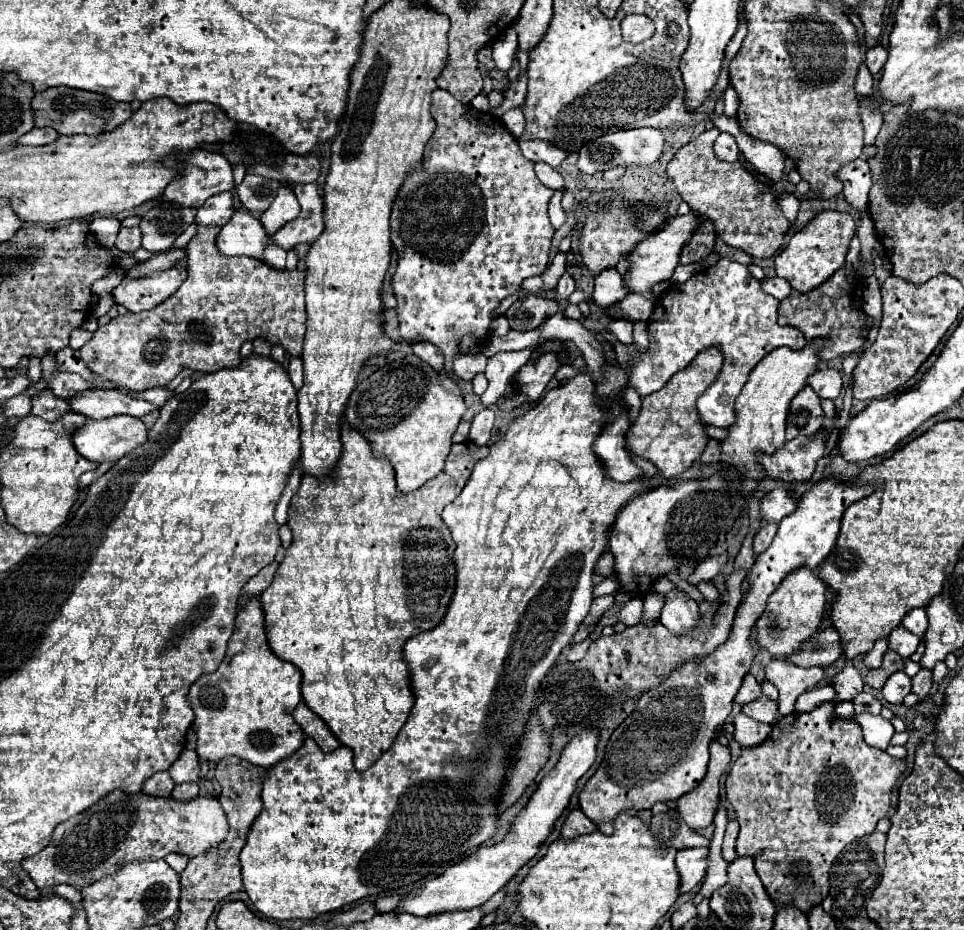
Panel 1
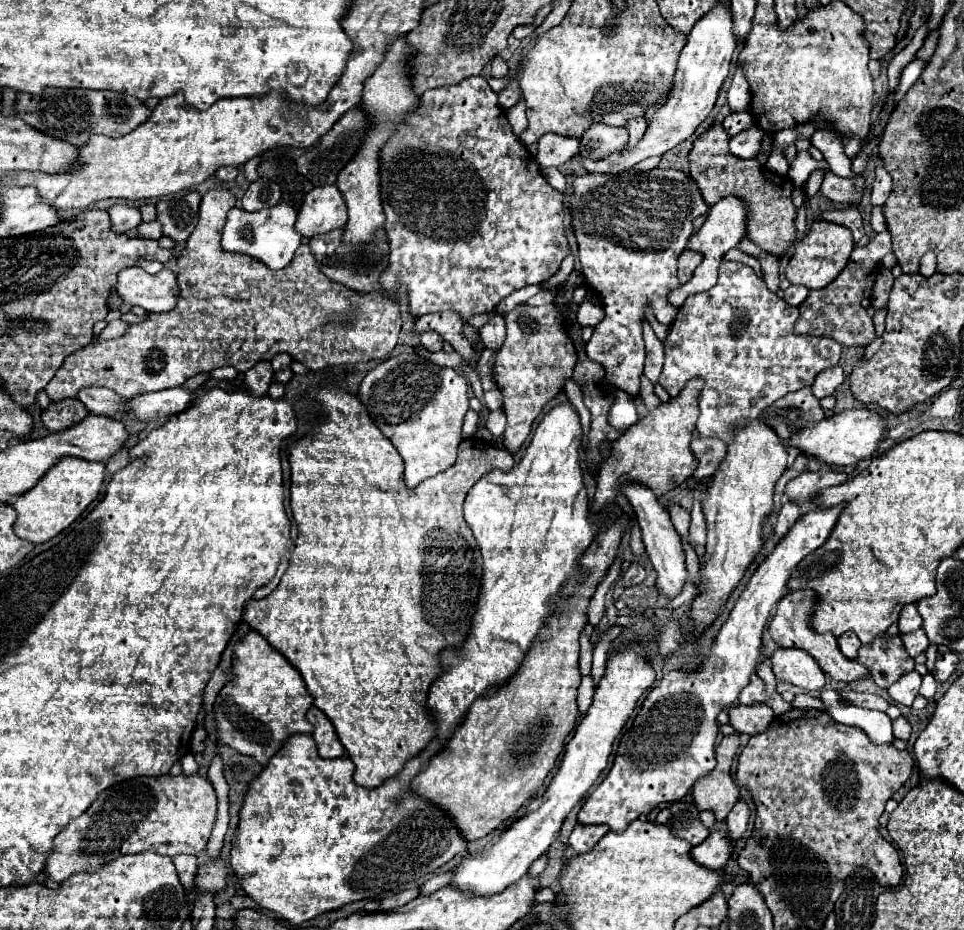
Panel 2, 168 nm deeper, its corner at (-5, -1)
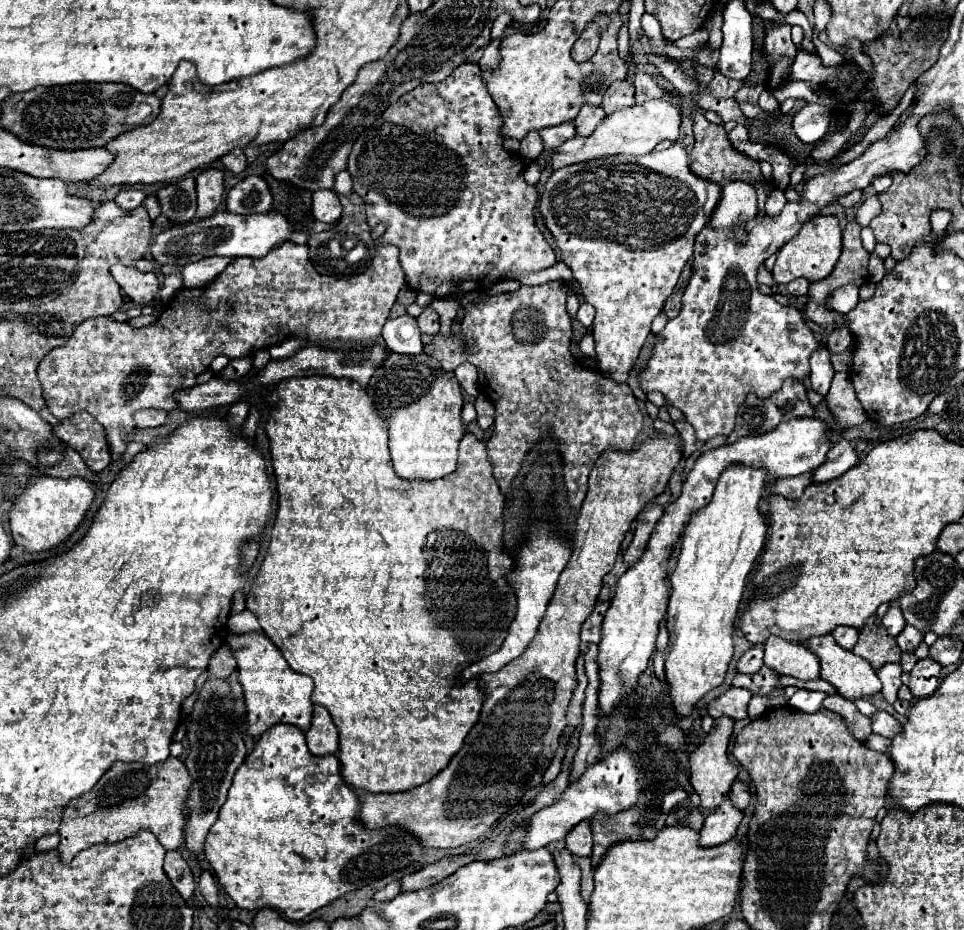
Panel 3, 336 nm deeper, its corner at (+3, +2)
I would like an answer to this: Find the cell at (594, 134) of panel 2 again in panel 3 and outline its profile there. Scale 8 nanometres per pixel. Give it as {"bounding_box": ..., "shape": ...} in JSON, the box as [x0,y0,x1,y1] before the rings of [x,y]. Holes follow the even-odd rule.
{"bounding_box":[573,104,605,136],"shape":[[[585,104],[585,106],[579,110],[579,116],[577,116],[575,122],[573,122],[577,134],[579,134],[579,136],[591,136],[591,132],[595,132],[597,124],[603,122],[603,116],[605,116],[603,108]]]}

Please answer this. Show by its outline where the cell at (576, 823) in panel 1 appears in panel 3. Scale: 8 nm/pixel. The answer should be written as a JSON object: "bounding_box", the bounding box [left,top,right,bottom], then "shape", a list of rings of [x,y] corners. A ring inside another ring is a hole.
{"bounding_box":[565,820,593,856],"shape":[[[583,820],[575,828],[571,828],[565,836],[565,844],[567,850],[575,856],[591,856],[591,848],[593,848],[591,820]]]}

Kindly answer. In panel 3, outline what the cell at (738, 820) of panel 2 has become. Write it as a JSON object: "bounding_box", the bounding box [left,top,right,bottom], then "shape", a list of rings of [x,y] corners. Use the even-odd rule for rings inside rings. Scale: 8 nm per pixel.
{"bounding_box":[729,782,749,810],"shape":[[[733,782],[731,790],[729,790],[729,800],[733,804],[737,804],[739,810],[745,810],[749,804],[749,786],[745,782]]]}

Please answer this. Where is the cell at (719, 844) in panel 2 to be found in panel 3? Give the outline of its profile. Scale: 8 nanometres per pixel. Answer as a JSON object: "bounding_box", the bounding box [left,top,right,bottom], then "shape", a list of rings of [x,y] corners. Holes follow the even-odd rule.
{"bounding_box":[699,800,743,846],"shape":[[[725,800],[715,812],[705,818],[705,824],[699,832],[699,846],[719,846],[735,838],[737,826],[743,818],[743,812],[737,810],[729,800]]]}

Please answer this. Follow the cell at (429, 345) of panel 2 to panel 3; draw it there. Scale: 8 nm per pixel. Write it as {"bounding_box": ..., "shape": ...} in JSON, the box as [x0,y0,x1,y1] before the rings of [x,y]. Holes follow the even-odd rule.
{"bounding_box":[417,308,439,336],"shape":[[[425,308],[423,310],[423,314],[417,318],[417,324],[419,324],[419,330],[421,330],[421,334],[431,334],[431,336],[435,336],[437,332],[439,332],[439,316],[437,316],[437,312],[433,310],[433,308]]]}

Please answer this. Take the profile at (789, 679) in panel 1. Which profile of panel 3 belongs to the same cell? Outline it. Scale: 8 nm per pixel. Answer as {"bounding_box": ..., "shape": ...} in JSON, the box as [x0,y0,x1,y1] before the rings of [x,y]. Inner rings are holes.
{"bounding_box":[763,636,819,682],"shape":[[[777,636],[767,638],[763,662],[767,668],[773,668],[777,674],[787,674],[803,682],[819,678],[817,656],[807,648],[803,648],[801,644],[787,642]]]}

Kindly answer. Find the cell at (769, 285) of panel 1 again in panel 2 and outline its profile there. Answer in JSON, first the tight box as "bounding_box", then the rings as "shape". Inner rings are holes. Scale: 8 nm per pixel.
{"bounding_box":[785,285,809,305],"shape":[[[791,285],[787,291],[785,291],[785,301],[789,301],[791,305],[801,305],[809,295],[809,289],[803,287],[803,285]]]}

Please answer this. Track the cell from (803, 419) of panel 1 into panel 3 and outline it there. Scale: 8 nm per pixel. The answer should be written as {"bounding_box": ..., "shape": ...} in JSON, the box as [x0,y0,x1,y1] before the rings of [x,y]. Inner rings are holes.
{"bounding_box":[727,380,813,442],"shape":[[[785,380],[781,390],[775,392],[771,398],[767,400],[759,400],[757,396],[749,394],[747,400],[743,402],[743,406],[739,408],[739,416],[737,416],[737,424],[733,428],[733,432],[727,436],[727,442],[737,442],[743,436],[753,436],[753,434],[761,434],[761,432],[769,432],[773,430],[777,424],[787,422],[791,418],[799,418],[799,416],[813,416],[813,406],[807,400],[807,390],[805,384],[799,380]]]}

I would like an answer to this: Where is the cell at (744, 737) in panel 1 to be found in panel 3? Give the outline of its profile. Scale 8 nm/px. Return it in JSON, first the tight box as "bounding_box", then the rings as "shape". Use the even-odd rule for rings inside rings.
{"bounding_box":[709,688,751,720],"shape":[[[731,688],[709,704],[709,714],[711,718],[729,716],[733,720],[743,720],[747,718],[749,700],[751,700],[751,692],[741,690],[741,688]]]}

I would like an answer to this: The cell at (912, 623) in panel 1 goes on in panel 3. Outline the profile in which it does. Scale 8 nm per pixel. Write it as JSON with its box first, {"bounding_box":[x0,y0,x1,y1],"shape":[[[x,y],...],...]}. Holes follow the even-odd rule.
{"bounding_box":[883,604,905,636],"shape":[[[893,604],[893,606],[889,608],[889,612],[887,612],[885,618],[883,618],[883,624],[885,624],[885,628],[887,628],[887,632],[889,632],[891,636],[897,636],[897,634],[905,628],[903,612],[901,612],[901,608],[899,608],[897,604]]]}

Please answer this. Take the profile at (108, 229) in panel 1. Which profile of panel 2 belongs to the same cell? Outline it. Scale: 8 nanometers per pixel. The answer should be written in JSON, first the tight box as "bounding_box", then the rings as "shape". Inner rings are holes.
{"bounding_box":[109,205,141,231],"shape":[[[113,205],[109,209],[109,215],[117,231],[129,231],[131,227],[141,225],[141,215],[135,205]]]}

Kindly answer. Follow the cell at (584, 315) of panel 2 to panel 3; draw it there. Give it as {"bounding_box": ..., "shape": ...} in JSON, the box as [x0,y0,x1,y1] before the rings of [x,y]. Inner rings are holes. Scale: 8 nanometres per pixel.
{"bounding_box":[577,302,595,328],"shape":[[[581,302],[579,312],[577,312],[577,320],[579,320],[585,328],[591,328],[593,318],[595,318],[595,308],[593,308],[591,304],[587,304],[587,302]]]}

